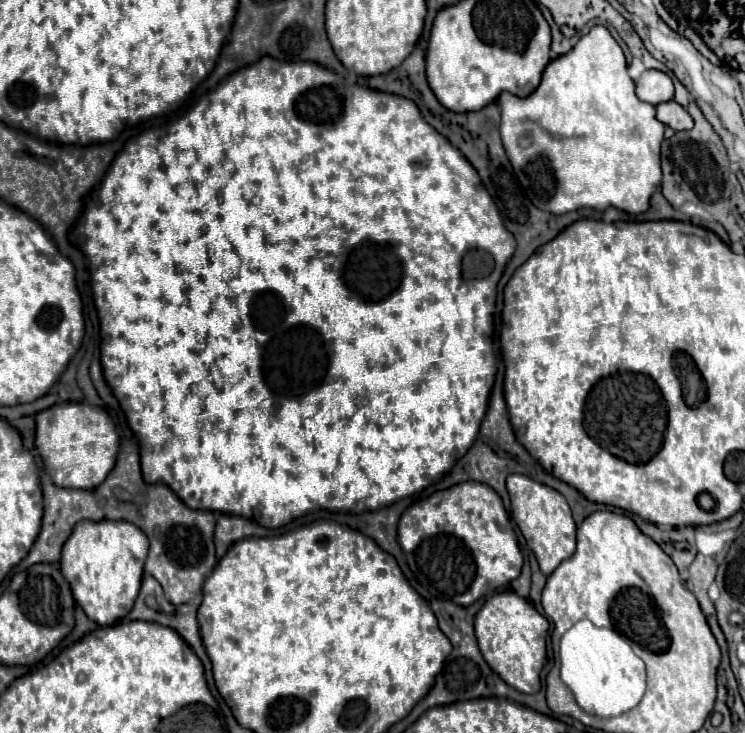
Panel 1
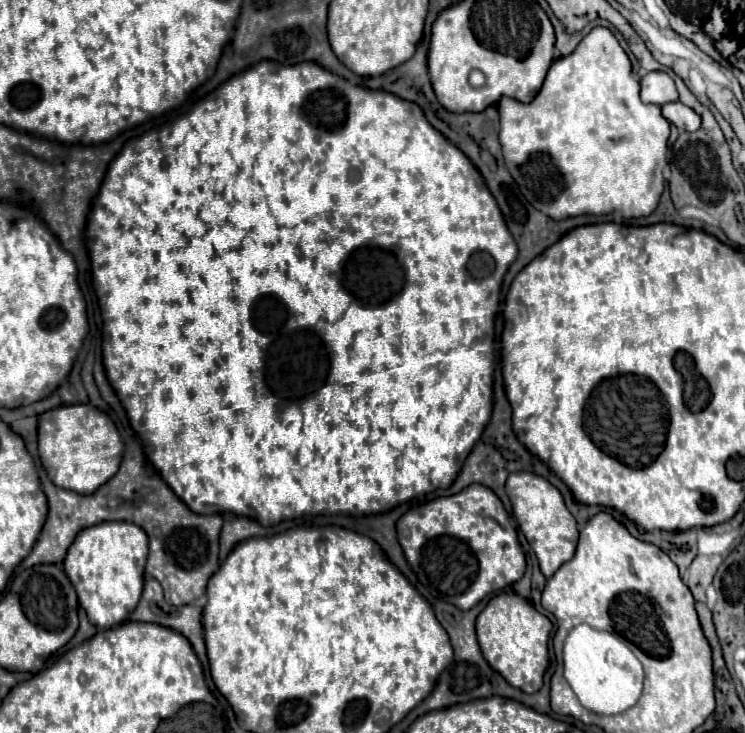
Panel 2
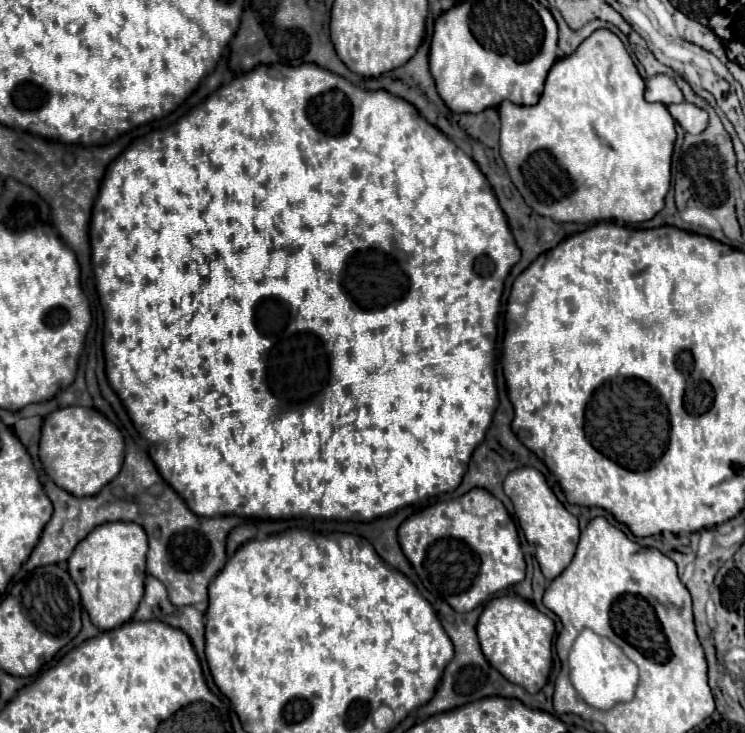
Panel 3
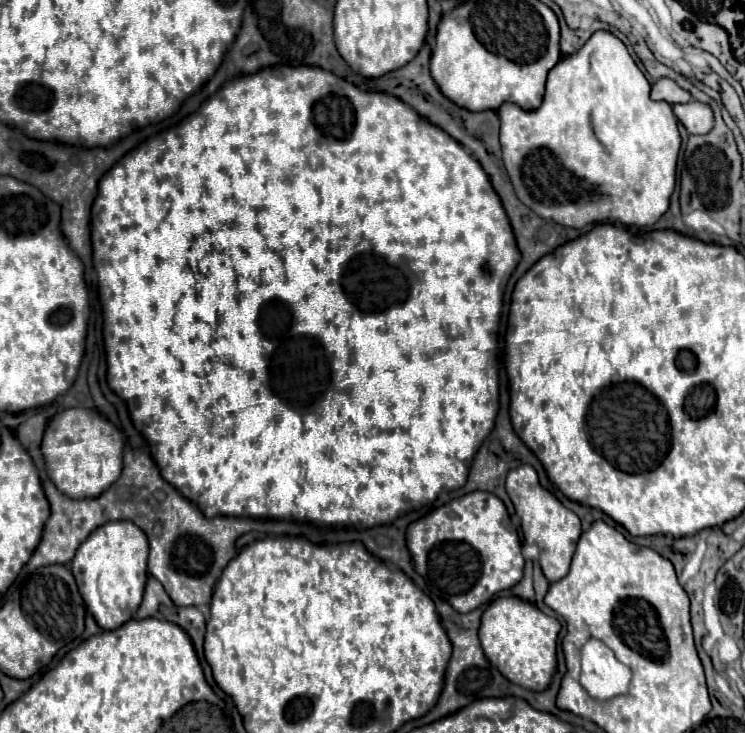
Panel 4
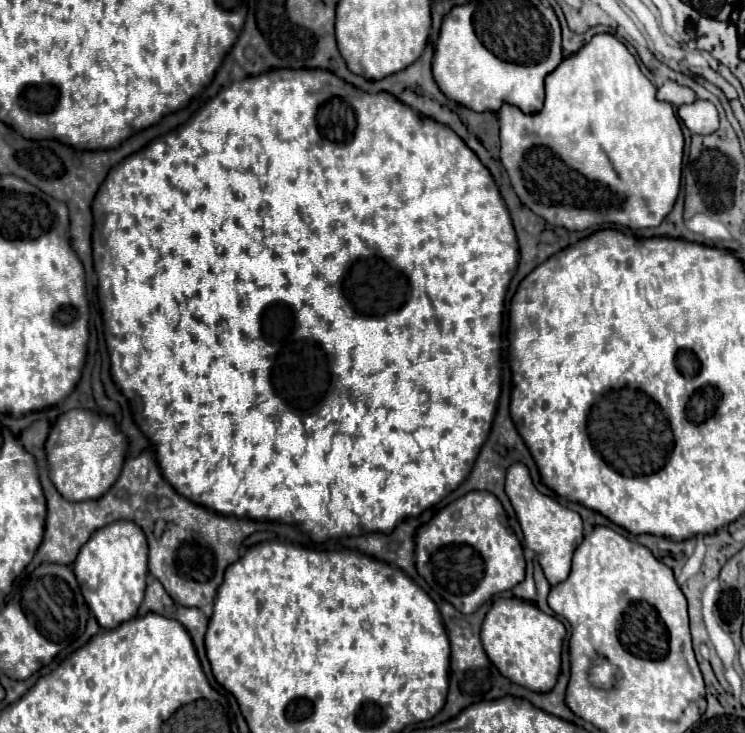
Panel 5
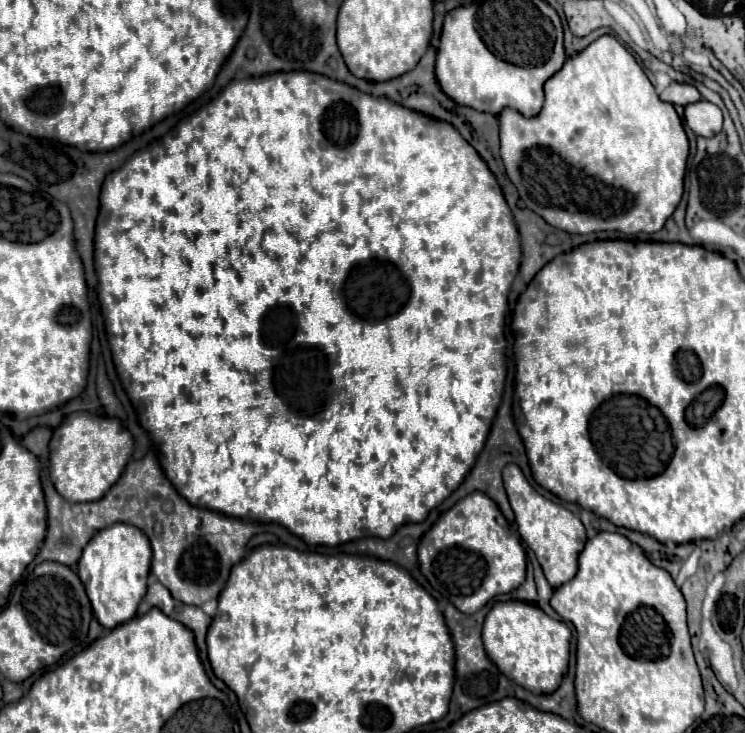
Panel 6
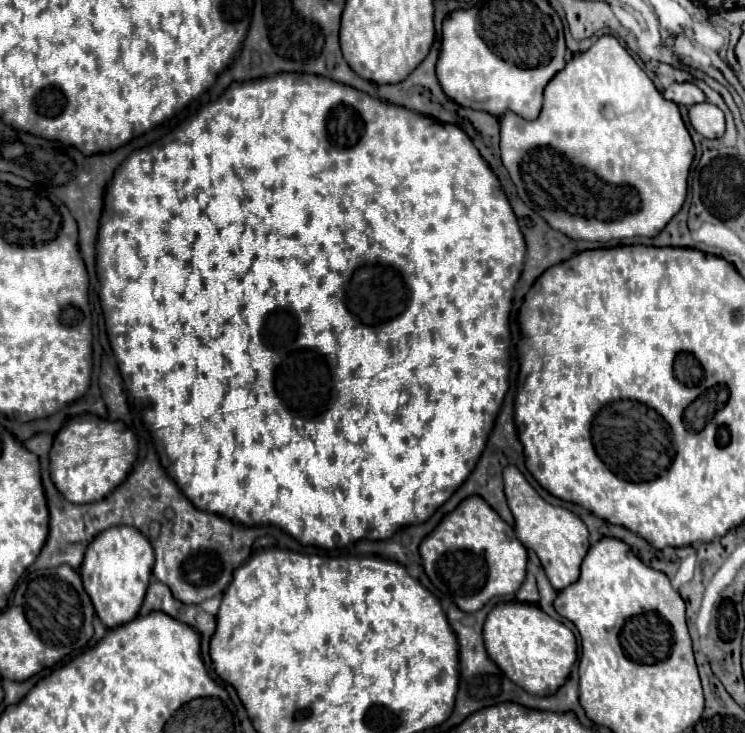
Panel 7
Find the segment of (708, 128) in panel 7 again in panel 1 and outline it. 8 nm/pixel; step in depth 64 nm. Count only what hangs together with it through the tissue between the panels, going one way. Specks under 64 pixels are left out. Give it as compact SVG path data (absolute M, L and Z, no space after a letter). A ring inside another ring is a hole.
M674 100L670 102L664 102L664 104L658 104L656 106L656 118L660 122L664 122L666 126L674 128L676 132L678 130L690 130L694 126L694 120L692 116L686 112L686 108L682 108L680 104L676 104Z

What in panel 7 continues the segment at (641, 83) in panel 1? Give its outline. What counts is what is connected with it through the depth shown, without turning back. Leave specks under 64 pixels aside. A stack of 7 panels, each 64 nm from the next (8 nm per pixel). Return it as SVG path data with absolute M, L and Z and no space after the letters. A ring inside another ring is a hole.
M672 82L666 90L664 90L664 98L666 100L672 100L676 104L684 104L684 106L694 106L698 102L704 102L706 96L704 92L690 84L690 82L684 82L684 84L678 84L678 82Z

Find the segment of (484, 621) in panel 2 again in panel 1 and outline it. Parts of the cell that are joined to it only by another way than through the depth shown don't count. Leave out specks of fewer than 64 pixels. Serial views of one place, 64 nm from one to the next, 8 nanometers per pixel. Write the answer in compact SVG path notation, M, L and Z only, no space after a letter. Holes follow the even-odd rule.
M498 592L476 614L474 628L488 666L512 688L524 694L536 694L540 690L540 670L546 662L546 634L550 624L536 612L532 602L516 592Z

